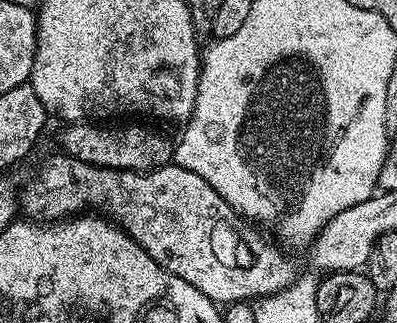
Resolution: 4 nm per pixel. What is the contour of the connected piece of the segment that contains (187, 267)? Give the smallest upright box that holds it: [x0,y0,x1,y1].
[20,155,295,306]

